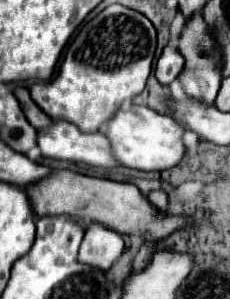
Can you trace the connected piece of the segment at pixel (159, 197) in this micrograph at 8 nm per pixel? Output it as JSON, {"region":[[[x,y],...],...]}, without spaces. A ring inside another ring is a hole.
{"region":[[[152,191],[152,193],[148,193],[146,199],[150,201],[150,205],[152,205],[154,209],[160,209],[162,213],[166,213],[166,209],[168,209],[168,199],[166,199],[166,193],[164,193],[164,191]]]}

